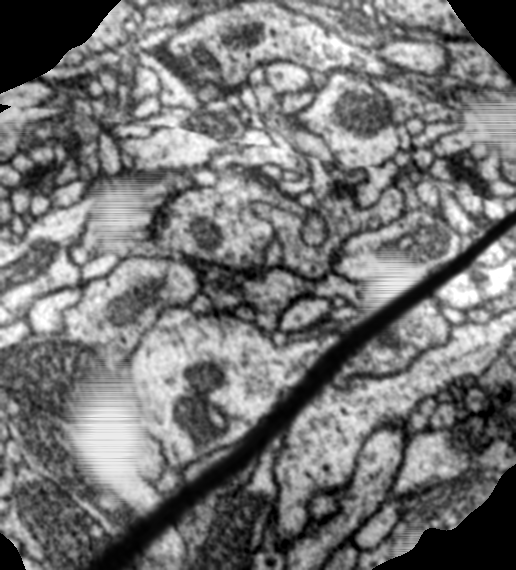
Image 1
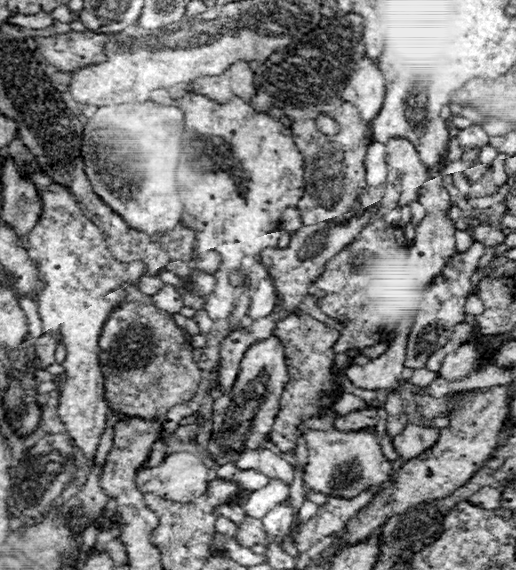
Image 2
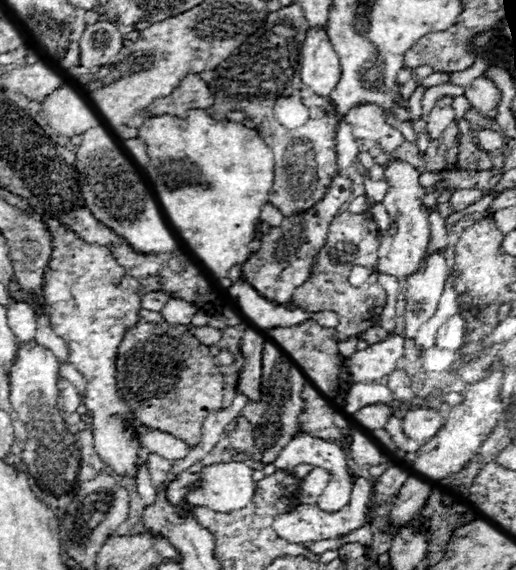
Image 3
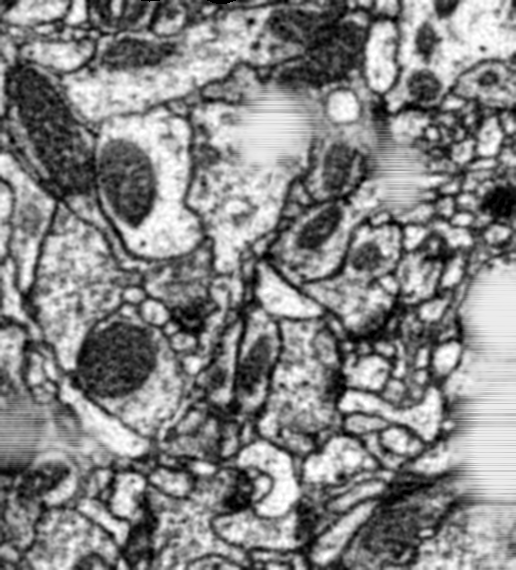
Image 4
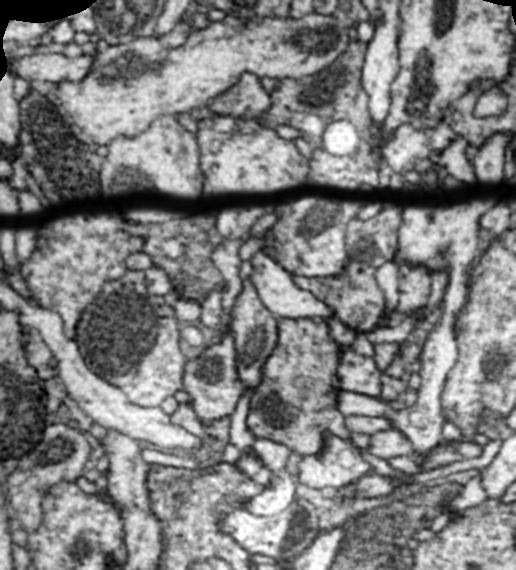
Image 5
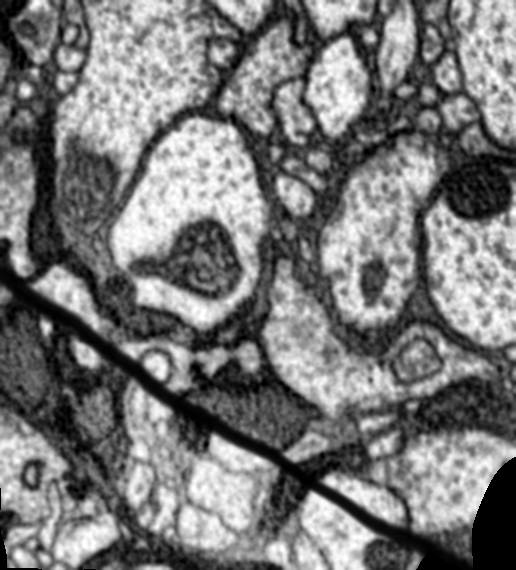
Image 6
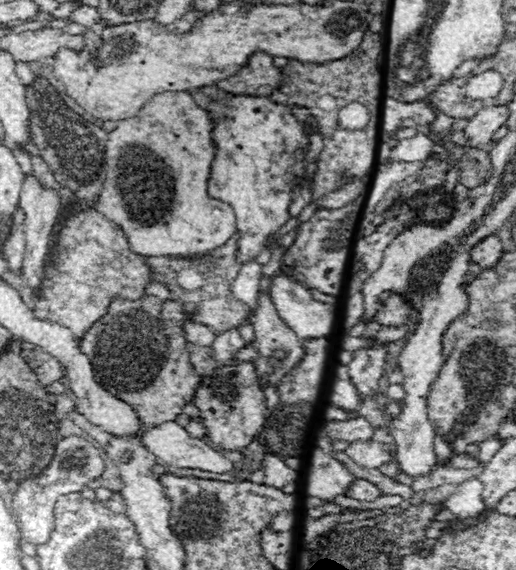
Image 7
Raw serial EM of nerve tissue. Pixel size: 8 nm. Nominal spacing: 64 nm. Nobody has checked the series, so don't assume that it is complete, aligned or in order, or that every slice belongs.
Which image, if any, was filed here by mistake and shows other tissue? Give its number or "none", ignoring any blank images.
6

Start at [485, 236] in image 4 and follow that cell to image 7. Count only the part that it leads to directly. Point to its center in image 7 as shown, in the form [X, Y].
[488, 253]

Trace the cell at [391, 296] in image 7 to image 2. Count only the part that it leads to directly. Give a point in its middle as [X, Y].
[435, 243]

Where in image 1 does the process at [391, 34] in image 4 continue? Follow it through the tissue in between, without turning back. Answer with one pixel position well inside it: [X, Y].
[46, 315]

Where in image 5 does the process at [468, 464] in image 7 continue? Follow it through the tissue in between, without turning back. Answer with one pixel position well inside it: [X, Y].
[449, 453]

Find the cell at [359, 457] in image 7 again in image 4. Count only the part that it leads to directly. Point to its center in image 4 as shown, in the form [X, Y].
[400, 441]

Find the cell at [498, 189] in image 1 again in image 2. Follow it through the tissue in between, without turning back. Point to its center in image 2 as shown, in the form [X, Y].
[246, 558]

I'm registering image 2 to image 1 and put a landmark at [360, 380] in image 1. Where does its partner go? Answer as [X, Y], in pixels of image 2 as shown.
[112, 302]

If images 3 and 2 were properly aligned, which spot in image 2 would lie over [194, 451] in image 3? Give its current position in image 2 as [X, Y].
[156, 437]

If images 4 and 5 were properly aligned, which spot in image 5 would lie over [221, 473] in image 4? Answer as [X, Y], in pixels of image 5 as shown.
[217, 469]

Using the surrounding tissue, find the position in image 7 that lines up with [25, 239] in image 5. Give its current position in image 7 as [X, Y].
[33, 265]

